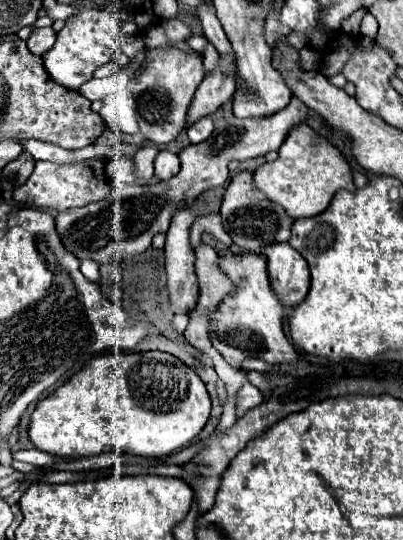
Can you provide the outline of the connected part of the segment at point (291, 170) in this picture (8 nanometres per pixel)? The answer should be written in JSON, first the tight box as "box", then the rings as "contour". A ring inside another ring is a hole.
{"box":[254,123,356,219],"contour":[[[304,123],[290,131],[278,151],[276,161],[264,163],[256,169],[254,181],[256,187],[270,201],[282,205],[292,219],[320,215],[330,205],[338,189],[350,187],[350,191],[356,191],[352,181],[352,167],[346,157],[342,157],[342,153],[338,153],[330,141],[322,141],[322,137],[318,137],[318,133]]]}

